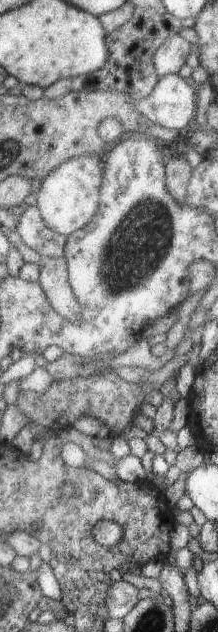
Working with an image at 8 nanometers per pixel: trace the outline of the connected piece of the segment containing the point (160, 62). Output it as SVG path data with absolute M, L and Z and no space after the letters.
M179 34L168 38L155 54L155 66L159 77L178 74L185 64L185 59L191 54L192 44Z

